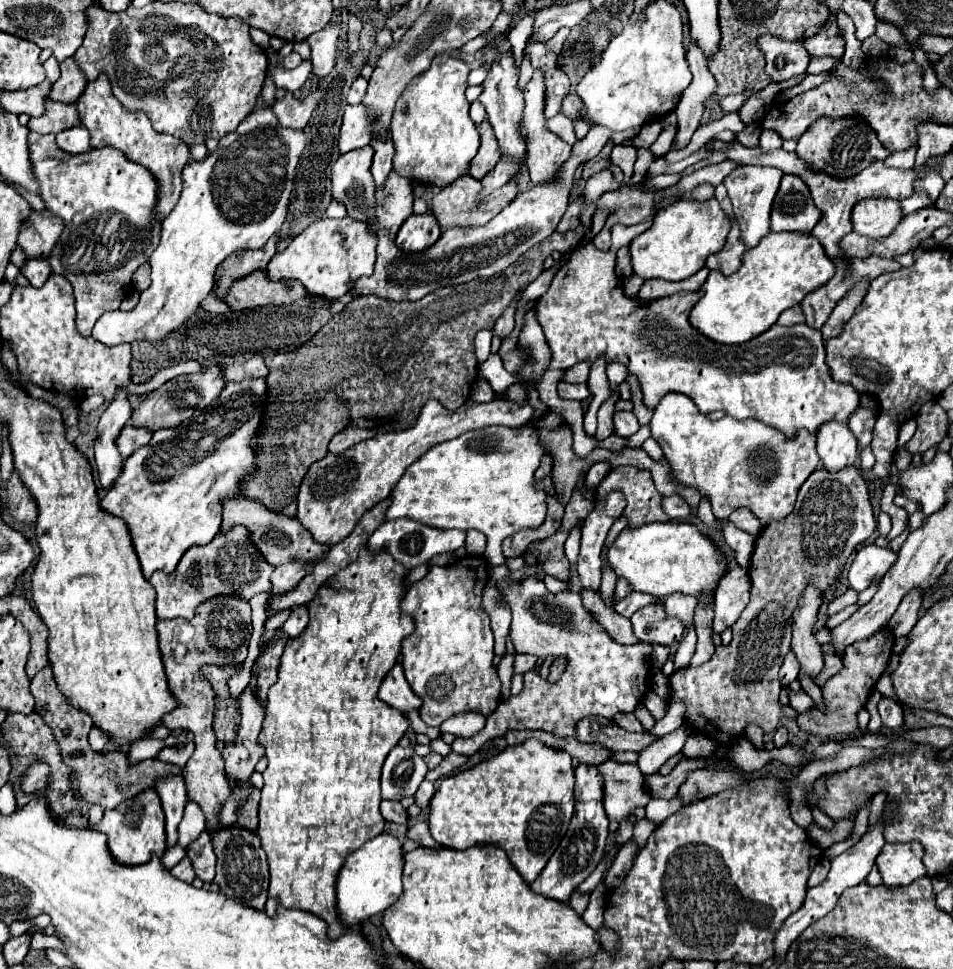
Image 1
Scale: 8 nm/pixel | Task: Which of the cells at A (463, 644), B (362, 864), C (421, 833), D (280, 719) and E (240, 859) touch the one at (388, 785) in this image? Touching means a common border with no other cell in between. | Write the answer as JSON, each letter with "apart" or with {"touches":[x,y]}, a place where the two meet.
{"A":"apart","B":"apart","C":"apart","D":{"touches":[381,771]},"E":"apart"}

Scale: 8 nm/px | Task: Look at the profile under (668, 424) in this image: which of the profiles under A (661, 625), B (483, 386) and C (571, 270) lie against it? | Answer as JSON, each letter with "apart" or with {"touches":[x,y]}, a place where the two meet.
{"A":"apart","B":"apart","C":{"touches":[772,425]}}

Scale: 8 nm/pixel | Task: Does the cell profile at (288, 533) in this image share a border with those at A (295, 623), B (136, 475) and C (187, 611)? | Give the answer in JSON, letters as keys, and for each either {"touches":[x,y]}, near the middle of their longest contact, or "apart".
{"A":"apart","B":{"touches":[222,508]},"C":{"touches":[250,541]}}

